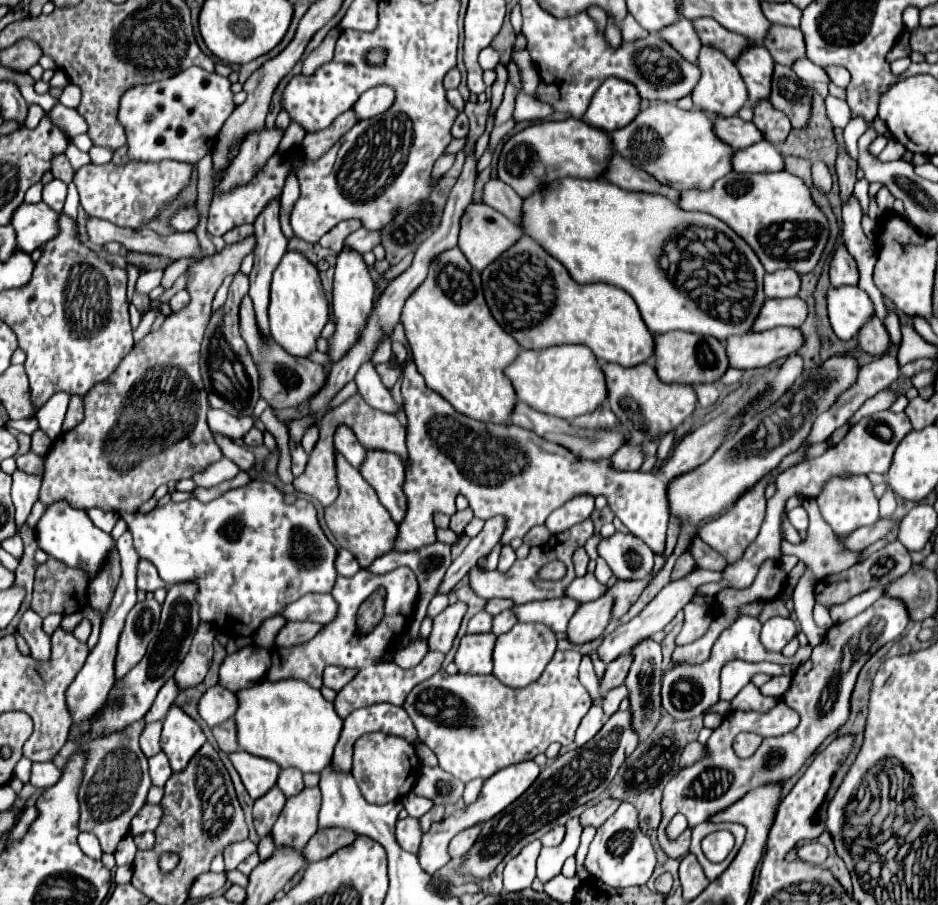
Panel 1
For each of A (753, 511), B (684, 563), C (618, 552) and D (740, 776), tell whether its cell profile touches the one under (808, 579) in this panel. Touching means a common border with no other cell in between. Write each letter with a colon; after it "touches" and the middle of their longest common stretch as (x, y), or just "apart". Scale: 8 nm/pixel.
A: apart
B: apart
C: apart
D: touches (821, 639)

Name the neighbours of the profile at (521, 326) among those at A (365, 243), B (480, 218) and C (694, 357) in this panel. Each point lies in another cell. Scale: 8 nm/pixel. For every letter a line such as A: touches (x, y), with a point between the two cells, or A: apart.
A: apart
B: touches (502, 252)
C: touches (653, 347)

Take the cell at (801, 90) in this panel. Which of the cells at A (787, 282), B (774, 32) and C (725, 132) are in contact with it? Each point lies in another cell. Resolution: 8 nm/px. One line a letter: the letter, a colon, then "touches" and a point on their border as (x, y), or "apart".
A: apart
B: touches (783, 64)
C: apart

